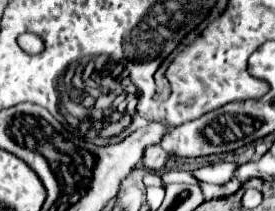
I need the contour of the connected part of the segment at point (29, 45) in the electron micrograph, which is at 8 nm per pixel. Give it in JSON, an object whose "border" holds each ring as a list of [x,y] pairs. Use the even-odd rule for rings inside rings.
{"border":[[[21,34],[19,46],[29,54],[39,54],[43,50],[43,42],[39,40],[39,36],[33,36],[33,34]]]}

